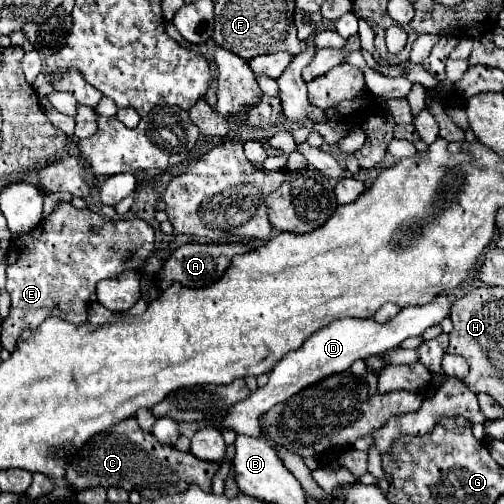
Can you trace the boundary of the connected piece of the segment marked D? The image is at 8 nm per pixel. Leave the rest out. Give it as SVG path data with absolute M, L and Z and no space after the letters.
M439 295L439 297L435 297L435 301L431 301L423 307L405 307L399 313L399 317L395 317L387 323L377 323L373 319L333 321L331 325L319 329L319 333L313 333L301 345L301 349L297 349L295 353L289 353L287 357L283 357L283 361L279 361L279 365L271 371L269 383L265 387L259 387L257 391L253 391L247 399L233 405L227 411L225 417L215 419L215 425L217 425L219 431L221 429L231 429L235 435L259 437L259 433L261 433L259 419L273 405L287 401L289 397L293 397L301 389L305 389L309 385L315 385L315 381L323 381L329 375L337 375L337 373L347 371L351 367L351 363L357 361L357 359L367 359L371 355L377 355L377 353L383 353L387 349L397 347L407 337L421 335L427 327L441 323L447 317L449 311L451 311L451 299L447 295Z

